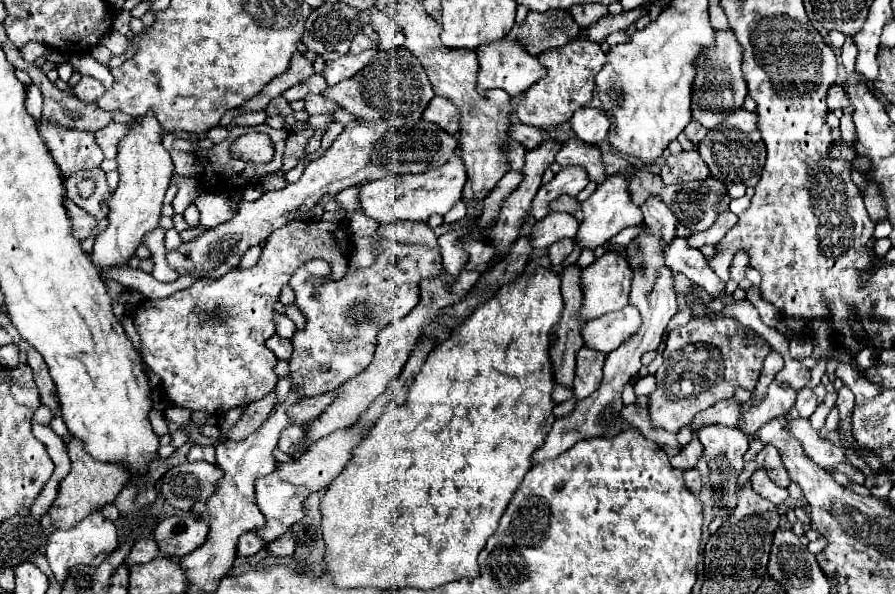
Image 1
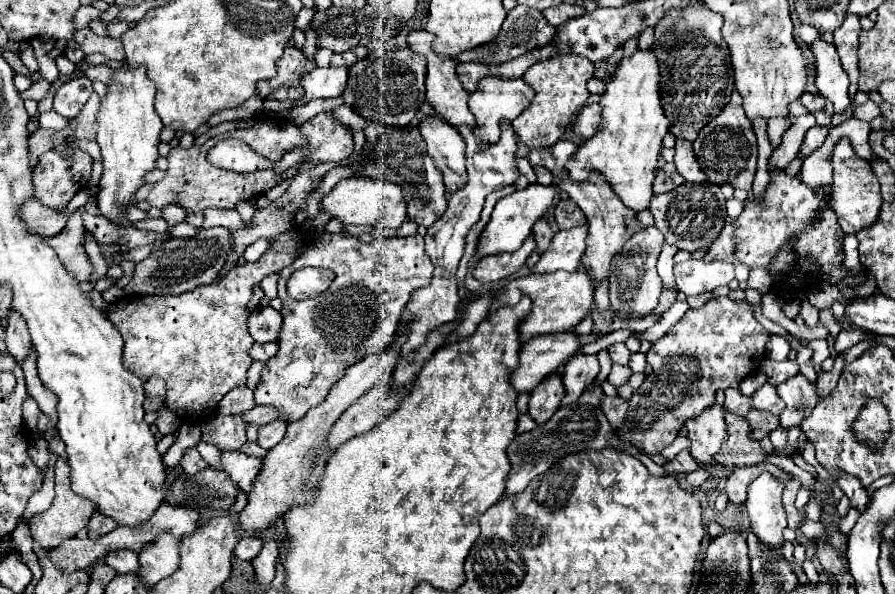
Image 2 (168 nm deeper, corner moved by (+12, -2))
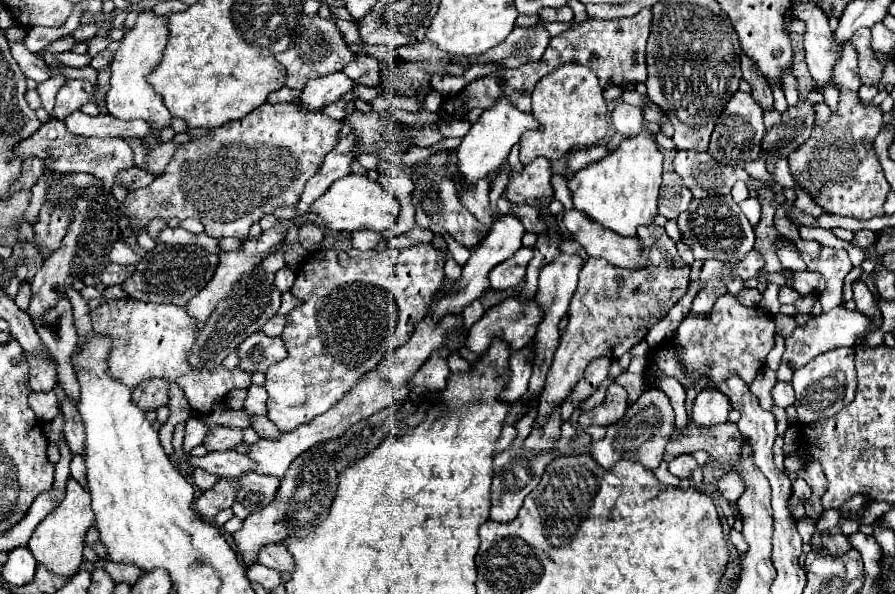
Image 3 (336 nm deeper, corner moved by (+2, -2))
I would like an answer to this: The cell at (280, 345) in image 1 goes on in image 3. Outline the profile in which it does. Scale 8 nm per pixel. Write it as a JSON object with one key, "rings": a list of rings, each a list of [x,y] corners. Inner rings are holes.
{"rings":[[[263,331],[247,337],[239,347],[239,367],[249,373],[265,373],[269,365],[285,359],[287,349],[281,341],[281,337],[269,337]]]}

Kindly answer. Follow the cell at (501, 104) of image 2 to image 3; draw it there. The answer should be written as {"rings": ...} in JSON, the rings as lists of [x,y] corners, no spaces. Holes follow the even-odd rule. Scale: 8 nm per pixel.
{"rings":[[[507,97],[497,99],[495,107],[487,109],[477,123],[473,123],[471,131],[463,137],[463,143],[457,149],[457,175],[465,185],[475,185],[479,179],[493,175],[509,157],[511,147],[519,143],[521,135],[529,129],[537,129],[539,121],[533,115],[521,113],[515,109]]]}

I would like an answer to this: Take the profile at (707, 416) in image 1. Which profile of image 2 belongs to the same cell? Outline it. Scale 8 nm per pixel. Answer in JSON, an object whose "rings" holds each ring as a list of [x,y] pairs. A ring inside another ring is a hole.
{"rings":[[[727,389],[727,397],[725,397],[723,407],[725,407],[727,413],[745,417],[751,411],[751,397],[741,395],[739,389]]]}

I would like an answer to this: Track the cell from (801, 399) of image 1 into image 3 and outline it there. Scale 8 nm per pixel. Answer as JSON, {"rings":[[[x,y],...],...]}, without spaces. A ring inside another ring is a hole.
{"rings":[[[839,347],[835,351],[821,353],[817,359],[809,361],[805,367],[795,371],[791,383],[797,397],[795,409],[799,413],[801,423],[833,417],[837,411],[841,411],[847,403],[853,401],[857,389],[857,373],[855,373],[853,357],[855,357],[853,347]]]}

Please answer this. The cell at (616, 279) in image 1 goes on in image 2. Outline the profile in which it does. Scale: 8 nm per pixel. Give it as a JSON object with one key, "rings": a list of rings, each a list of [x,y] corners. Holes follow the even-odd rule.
{"rings":[[[579,267],[573,273],[569,273],[569,271],[555,271],[549,275],[531,273],[527,277],[511,279],[499,289],[491,311],[495,311],[497,307],[503,307],[503,305],[515,305],[521,299],[521,293],[527,293],[533,299],[533,309],[527,317],[527,323],[523,321],[523,325],[519,329],[521,343],[525,343],[537,335],[575,329],[577,323],[593,309],[593,303],[595,303],[595,283],[591,279],[591,273],[585,267]]]}

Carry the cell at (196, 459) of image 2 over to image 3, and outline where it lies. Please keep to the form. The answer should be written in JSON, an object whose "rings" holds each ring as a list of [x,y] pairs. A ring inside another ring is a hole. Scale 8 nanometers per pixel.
{"rings":[[[193,469],[191,479],[193,479],[193,483],[195,483],[201,491],[207,491],[207,489],[211,489],[211,487],[217,483],[217,477],[211,475],[211,473],[207,473],[207,471],[203,471],[203,469]]]}

